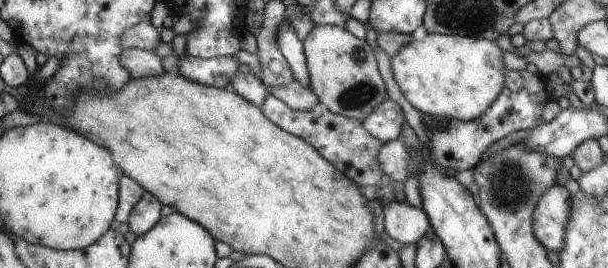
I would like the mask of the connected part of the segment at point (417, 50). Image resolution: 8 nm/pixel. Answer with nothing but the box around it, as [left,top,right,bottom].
[391,34,506,122]

